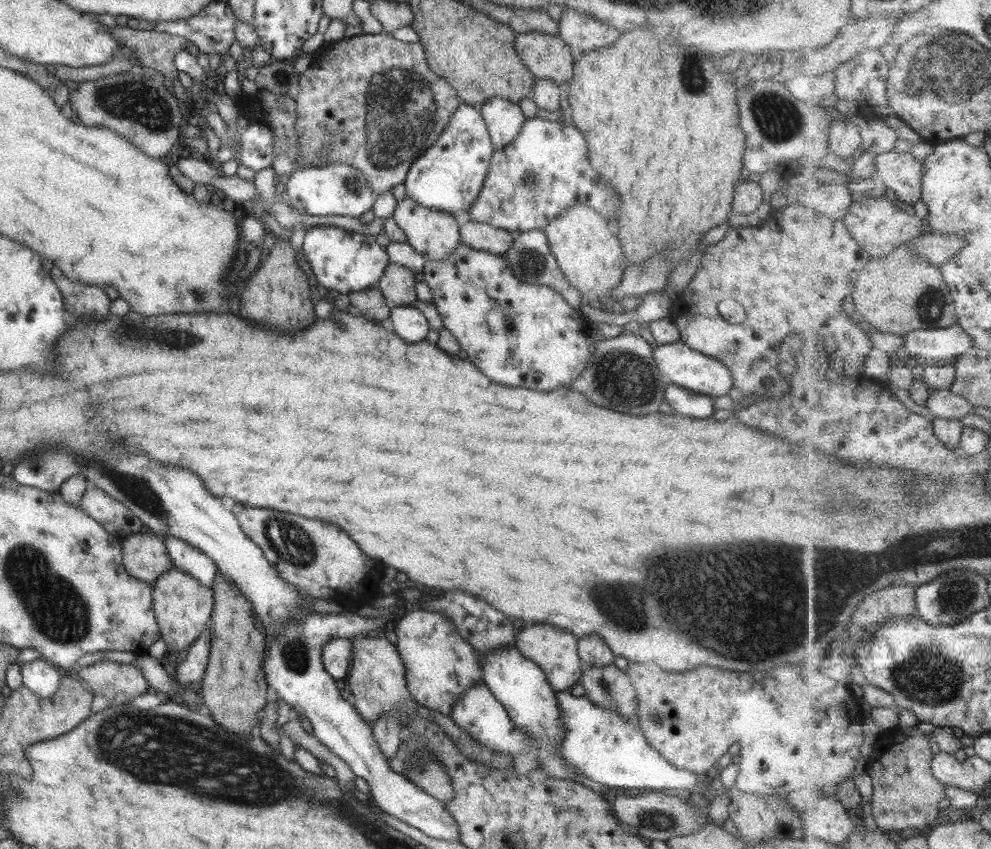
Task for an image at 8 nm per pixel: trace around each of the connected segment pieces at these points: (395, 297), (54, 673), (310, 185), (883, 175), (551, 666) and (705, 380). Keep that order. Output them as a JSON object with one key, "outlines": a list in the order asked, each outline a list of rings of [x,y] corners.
{"outlines":[[[[389,263],[375,288],[382,294],[389,309],[411,306],[416,300],[414,274],[409,270]]],[[[33,659],[20,664],[22,685],[41,698],[51,696],[58,688],[62,673],[43,659]]],[[[335,163],[321,167],[301,167],[292,169],[289,176],[282,179],[285,194],[289,196],[289,206],[299,214],[309,216],[348,216],[358,218],[371,210],[375,195],[367,186],[361,173],[346,164]]],[[[891,150],[875,156],[875,172],[889,189],[890,196],[910,204],[922,200],[922,159],[908,152]]],[[[543,623],[523,625],[513,642],[513,646],[523,656],[532,660],[543,671],[546,681],[555,692],[567,691],[581,678],[577,645],[578,639],[571,633]]],[[[680,340],[657,345],[652,350],[652,357],[659,372],[663,376],[667,376],[667,380],[669,380],[671,385],[676,385],[711,398],[725,395],[732,388],[729,371],[721,362],[700,352],[691,350]]]]}

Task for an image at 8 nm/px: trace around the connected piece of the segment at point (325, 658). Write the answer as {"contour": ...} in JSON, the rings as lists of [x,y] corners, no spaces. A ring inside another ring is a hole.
{"contour":[[[340,636],[327,641],[327,644],[323,645],[321,656],[323,668],[332,679],[345,678],[350,667],[350,639],[348,636]]]}

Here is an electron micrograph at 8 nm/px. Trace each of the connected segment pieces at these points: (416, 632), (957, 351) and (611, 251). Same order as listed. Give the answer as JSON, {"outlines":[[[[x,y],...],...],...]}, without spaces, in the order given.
{"outlines":[[[[417,608],[403,615],[392,627],[396,633],[396,651],[404,666],[406,689],[415,703],[448,716],[454,700],[458,699],[463,690],[475,683],[483,683],[478,663],[480,653],[457,634],[451,621],[442,612],[428,612]]],[[[957,323],[954,326],[947,328],[936,328],[933,330],[913,330],[908,334],[903,334],[904,343],[903,353],[906,351],[910,356],[914,356],[916,360],[926,363],[948,363],[954,361],[957,356],[965,354],[974,347],[973,337],[965,332],[965,329]]],[[[575,203],[559,213],[541,230],[546,236],[549,251],[565,281],[577,290],[580,296],[590,299],[609,298],[619,285],[627,264],[623,260],[620,244],[613,227],[605,216],[595,214],[586,204]]]]}

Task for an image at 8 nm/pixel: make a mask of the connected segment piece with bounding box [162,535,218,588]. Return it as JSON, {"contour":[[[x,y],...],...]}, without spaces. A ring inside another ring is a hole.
{"contour":[[[171,535],[162,538],[167,554],[172,560],[172,566],[210,588],[213,577],[218,571],[215,563],[198,548],[188,545],[184,540],[176,539]]]}

